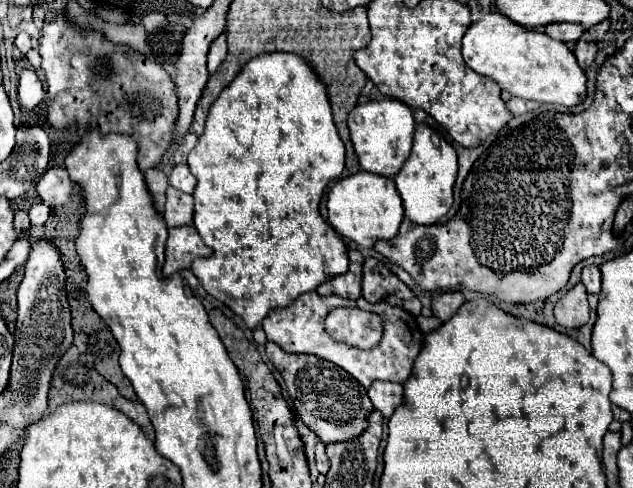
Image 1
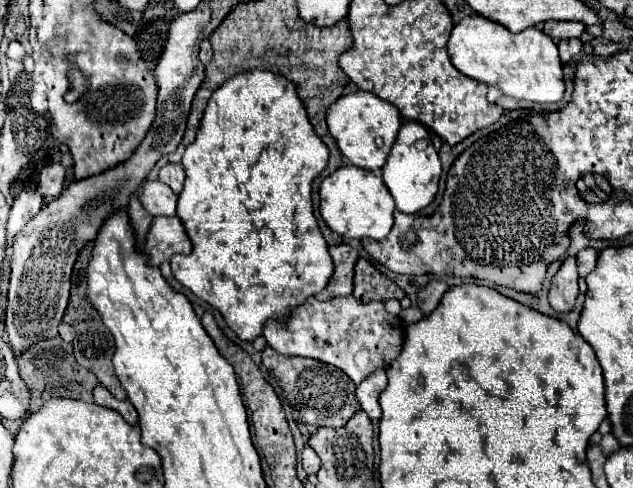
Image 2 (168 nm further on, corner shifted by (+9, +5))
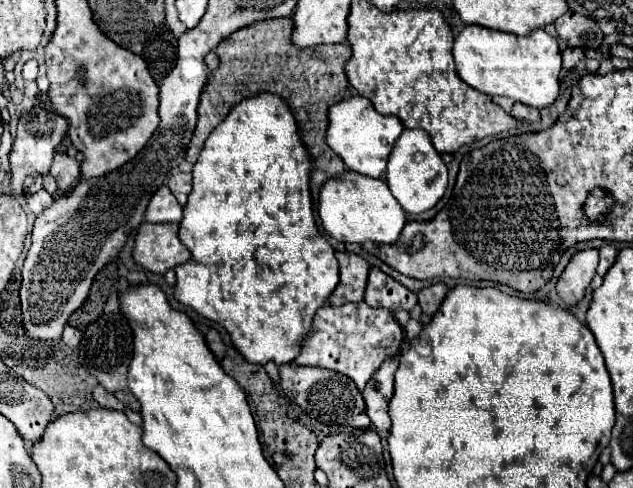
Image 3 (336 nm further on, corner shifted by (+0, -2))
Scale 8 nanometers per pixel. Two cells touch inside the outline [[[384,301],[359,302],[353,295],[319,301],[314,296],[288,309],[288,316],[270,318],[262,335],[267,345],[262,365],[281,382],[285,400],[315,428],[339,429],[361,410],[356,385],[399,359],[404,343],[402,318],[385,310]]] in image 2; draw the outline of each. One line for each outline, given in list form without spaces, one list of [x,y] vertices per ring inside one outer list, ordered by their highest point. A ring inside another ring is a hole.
[[[353,295],[319,301],[314,296],[288,309],[288,316],[270,318],[262,335],[275,352],[291,357],[307,357],[331,364],[359,385],[377,370],[388,368],[399,359],[404,343],[402,318],[385,310],[384,301],[359,302]]]
[[[265,345],[262,351],[262,365],[277,376],[285,400],[297,412],[301,412],[303,420],[309,426],[339,429],[361,410],[355,383],[345,372],[331,364],[313,358],[285,356]]]

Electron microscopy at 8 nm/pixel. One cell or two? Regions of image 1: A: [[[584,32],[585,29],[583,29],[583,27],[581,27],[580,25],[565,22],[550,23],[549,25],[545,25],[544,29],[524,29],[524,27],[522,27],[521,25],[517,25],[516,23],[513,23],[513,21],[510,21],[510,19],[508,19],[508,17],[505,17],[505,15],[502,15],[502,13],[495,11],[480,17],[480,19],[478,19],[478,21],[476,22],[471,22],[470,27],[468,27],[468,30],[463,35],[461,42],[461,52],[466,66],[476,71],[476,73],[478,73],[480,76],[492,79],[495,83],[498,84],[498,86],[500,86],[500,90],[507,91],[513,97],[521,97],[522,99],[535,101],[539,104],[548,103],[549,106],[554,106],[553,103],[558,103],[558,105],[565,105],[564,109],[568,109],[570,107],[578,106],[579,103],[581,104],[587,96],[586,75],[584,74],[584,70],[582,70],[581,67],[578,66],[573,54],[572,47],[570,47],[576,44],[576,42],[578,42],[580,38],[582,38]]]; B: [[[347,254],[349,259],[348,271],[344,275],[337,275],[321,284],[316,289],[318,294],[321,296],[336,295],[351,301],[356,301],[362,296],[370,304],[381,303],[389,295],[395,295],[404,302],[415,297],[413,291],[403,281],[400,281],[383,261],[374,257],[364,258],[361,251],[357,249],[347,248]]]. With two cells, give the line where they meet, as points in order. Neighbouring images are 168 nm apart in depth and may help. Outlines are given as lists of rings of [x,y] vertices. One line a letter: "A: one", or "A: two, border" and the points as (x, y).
A: two, border (544, 29), (549, 36), (570, 45)
B: two, border (365, 258), (362, 264), (362, 295)

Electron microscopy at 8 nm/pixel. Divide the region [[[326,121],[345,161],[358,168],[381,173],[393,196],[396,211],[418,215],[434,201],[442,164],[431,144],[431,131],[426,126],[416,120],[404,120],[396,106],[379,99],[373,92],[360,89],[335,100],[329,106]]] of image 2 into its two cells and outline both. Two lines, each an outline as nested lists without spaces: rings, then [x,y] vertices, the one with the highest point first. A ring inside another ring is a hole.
[[[360,90],[340,96],[329,106],[326,117],[329,133],[337,142],[337,147],[345,161],[358,168],[381,173],[387,156],[403,124],[399,109],[379,99],[373,92]]]
[[[404,120],[381,171],[383,182],[393,196],[396,211],[402,214],[418,215],[434,201],[438,192],[442,164],[436,148],[431,144],[430,132],[416,120]]]

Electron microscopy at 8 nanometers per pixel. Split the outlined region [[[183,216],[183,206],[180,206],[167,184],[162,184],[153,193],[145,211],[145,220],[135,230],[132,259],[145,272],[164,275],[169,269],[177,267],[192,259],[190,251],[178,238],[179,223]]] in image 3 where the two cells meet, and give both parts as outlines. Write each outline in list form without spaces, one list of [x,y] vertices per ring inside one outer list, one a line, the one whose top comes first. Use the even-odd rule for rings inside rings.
[[[162,184],[153,193],[145,211],[145,220],[151,223],[180,223],[183,206],[180,206],[167,184]]]
[[[143,220],[135,230],[132,259],[145,272],[164,275],[169,269],[192,259],[178,238],[178,223],[151,223]]]

